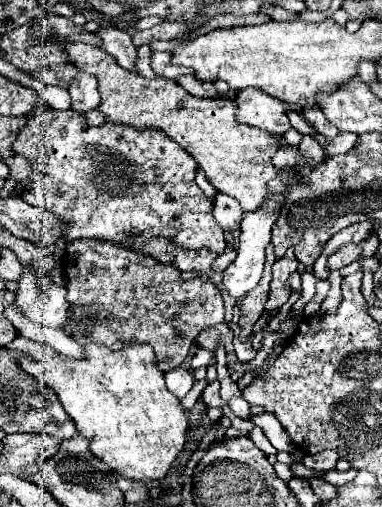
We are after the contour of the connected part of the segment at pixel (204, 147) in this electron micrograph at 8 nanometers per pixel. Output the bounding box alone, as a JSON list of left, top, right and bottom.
[66,43,306,211]

